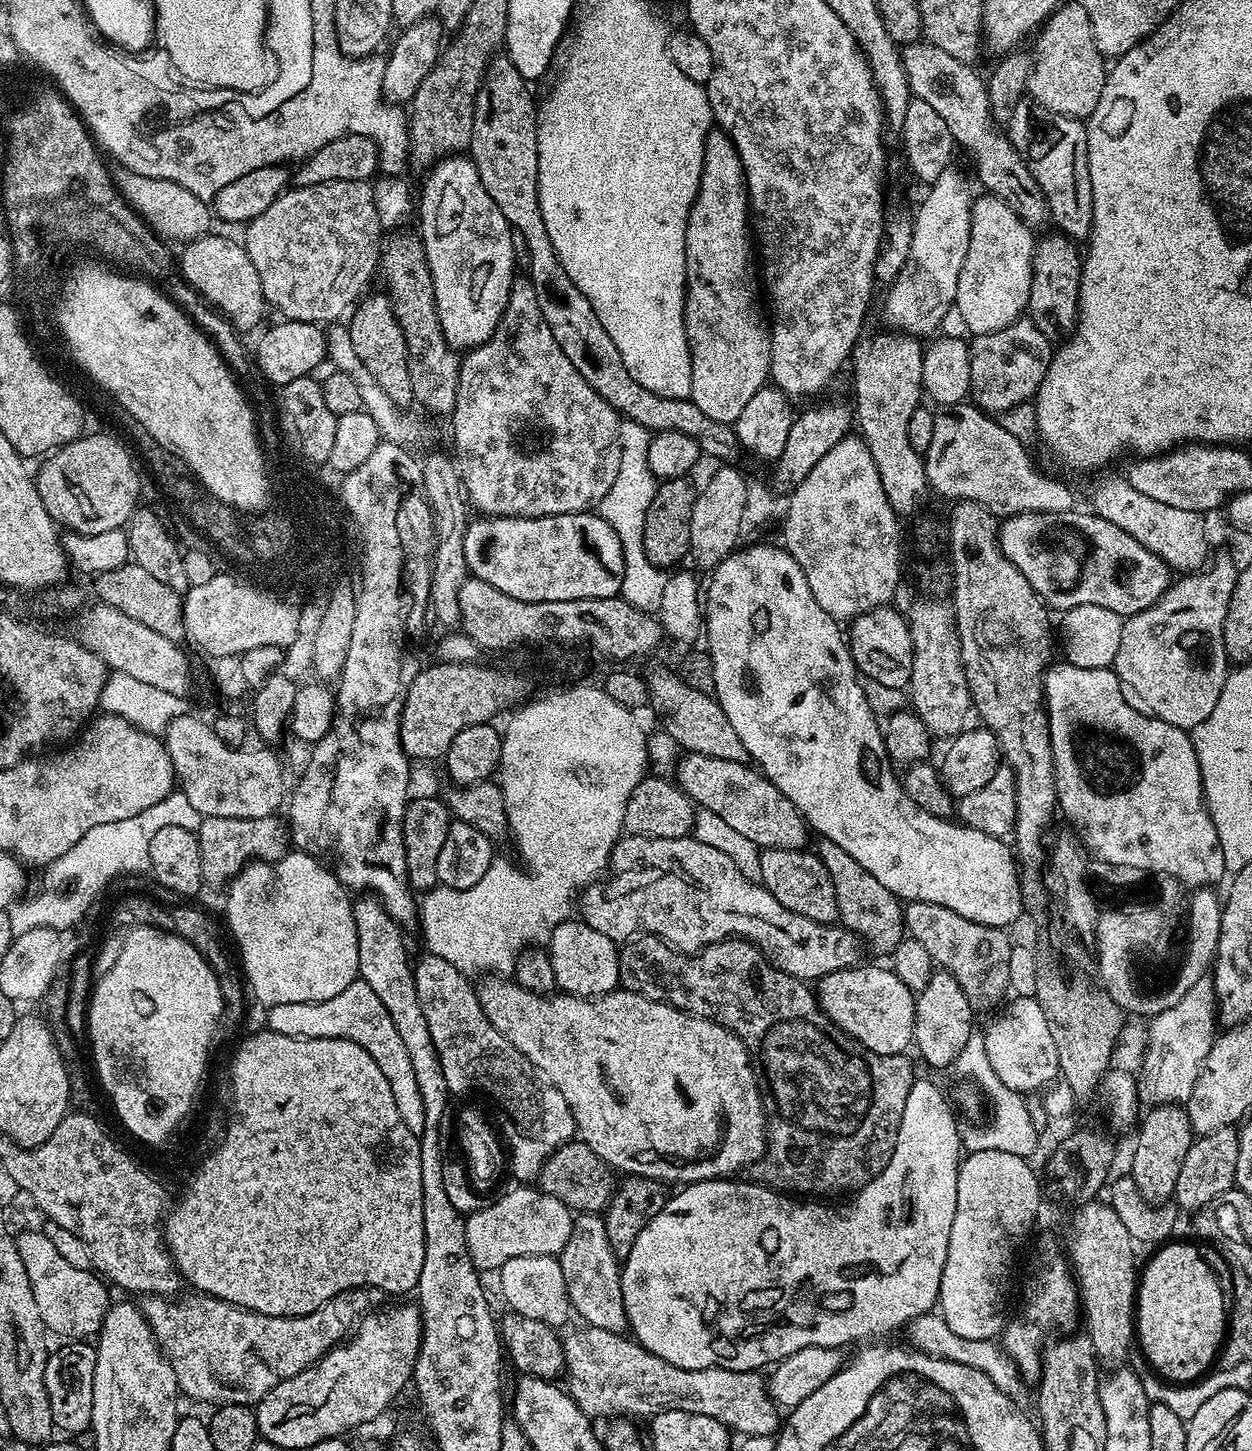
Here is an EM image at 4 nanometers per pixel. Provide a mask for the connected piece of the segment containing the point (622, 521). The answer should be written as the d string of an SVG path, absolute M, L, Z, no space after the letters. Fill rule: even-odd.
M627 418L621 419L614 428L614 435L612 438L612 446L620 450L618 458L618 470L614 476L610 492L605 491L599 499L600 504L598 514L603 517L605 521L618 534L619 544L622 546L624 558L624 573L620 580L621 597L627 601L628 604L633 605L645 614L655 613L661 602L663 589L666 584L667 573L659 568L653 566L652 563L645 557L644 548L644 528L645 528L645 510L648 508L650 502L656 496L658 487L657 481L649 474L647 467L648 448L652 441L651 431L648 431L642 425Z

